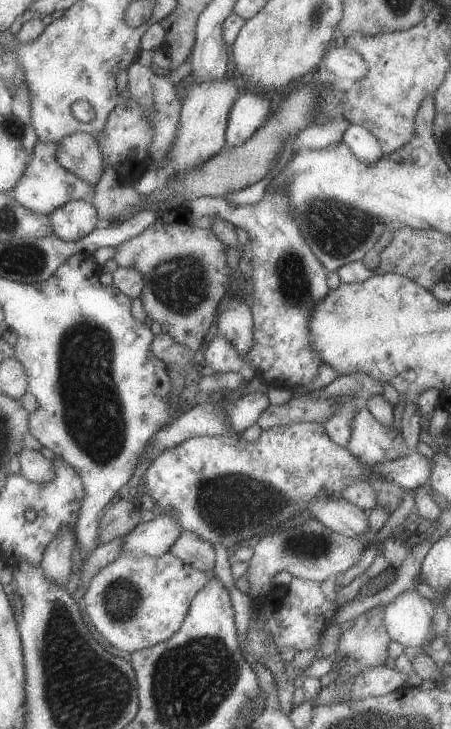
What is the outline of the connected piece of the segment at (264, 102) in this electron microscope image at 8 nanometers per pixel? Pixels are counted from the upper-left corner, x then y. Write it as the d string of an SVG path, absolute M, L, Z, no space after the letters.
M249 92L240 96L233 105L227 129L227 148L237 148L245 144L259 130L272 114L271 107L276 107L265 94Z

